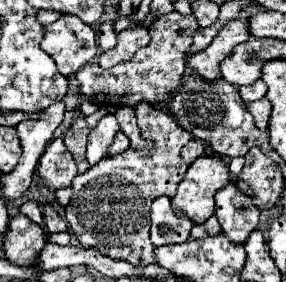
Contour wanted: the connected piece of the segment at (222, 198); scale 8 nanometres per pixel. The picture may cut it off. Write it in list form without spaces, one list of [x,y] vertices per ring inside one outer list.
[[[229,182],[215,194],[215,214],[223,232],[233,242],[245,242],[251,230],[257,228],[261,210],[255,208],[249,194],[245,194],[235,182]]]

